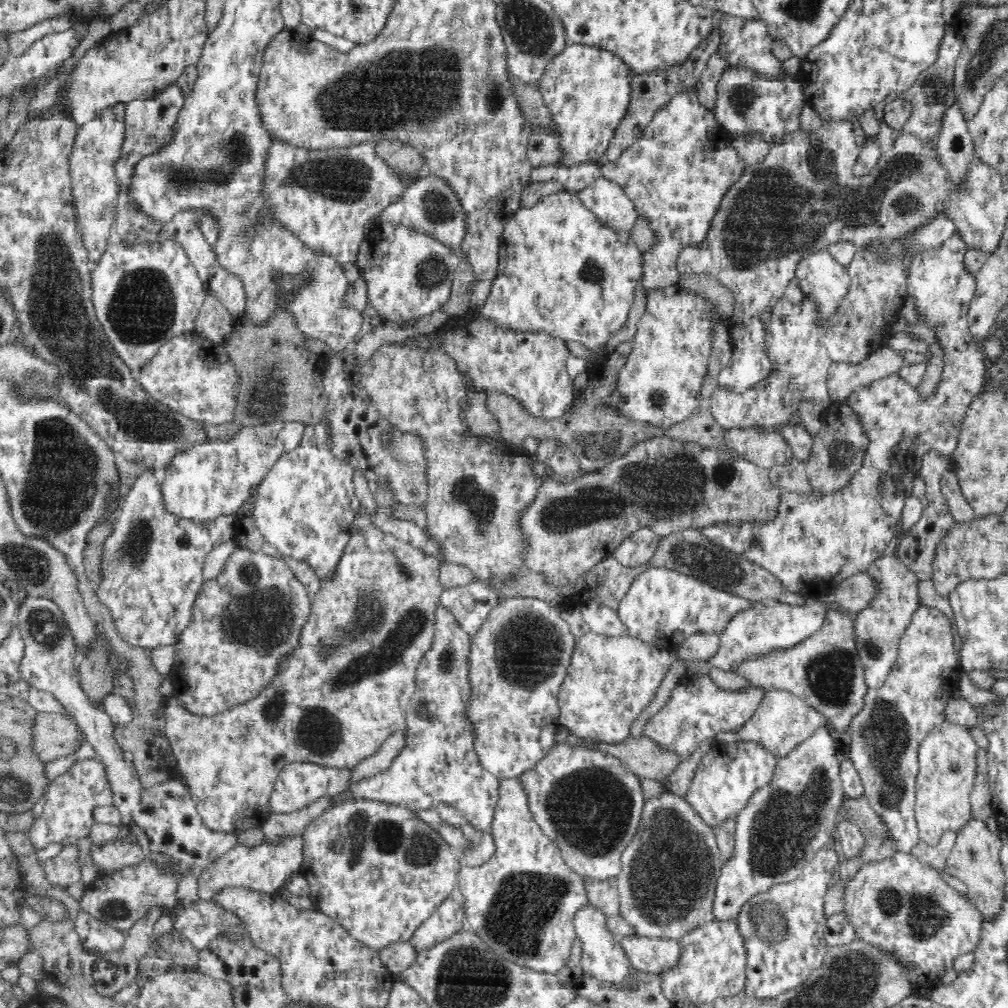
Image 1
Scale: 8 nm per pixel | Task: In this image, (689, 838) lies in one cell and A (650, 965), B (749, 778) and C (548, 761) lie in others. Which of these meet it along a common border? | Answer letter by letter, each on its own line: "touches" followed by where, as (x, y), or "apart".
A: touches (657, 937)
B: touches (697, 812)
C: touches (631, 839)

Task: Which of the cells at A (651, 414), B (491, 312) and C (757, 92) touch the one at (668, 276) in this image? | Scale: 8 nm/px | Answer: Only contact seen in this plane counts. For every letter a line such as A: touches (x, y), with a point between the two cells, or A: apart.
A: touches (660, 289)
B: touches (641, 267)
C: touches (721, 125)

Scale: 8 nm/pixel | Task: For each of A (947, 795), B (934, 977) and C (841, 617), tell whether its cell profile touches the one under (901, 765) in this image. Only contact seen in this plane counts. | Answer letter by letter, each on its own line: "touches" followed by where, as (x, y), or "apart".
A: touches (916, 776)
B: touches (903, 852)
C: touches (859, 712)

